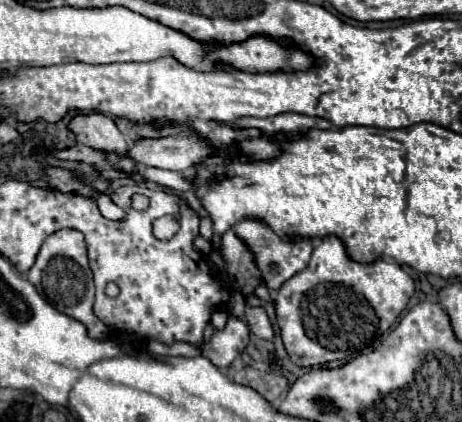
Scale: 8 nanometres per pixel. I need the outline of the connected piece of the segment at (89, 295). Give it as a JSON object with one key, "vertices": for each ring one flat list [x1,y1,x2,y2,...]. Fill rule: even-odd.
{"vertices":[[61,229,53,233,51,237,45,239,35,265,29,269,27,279,37,287,39,295,49,301,53,307,57,307,61,313,81,321,89,337,95,339,107,339,109,337,109,327,95,317,93,313,93,301,95,301,95,285,93,285,93,275,89,269,87,261,87,249,83,243,83,235,73,229]]}

